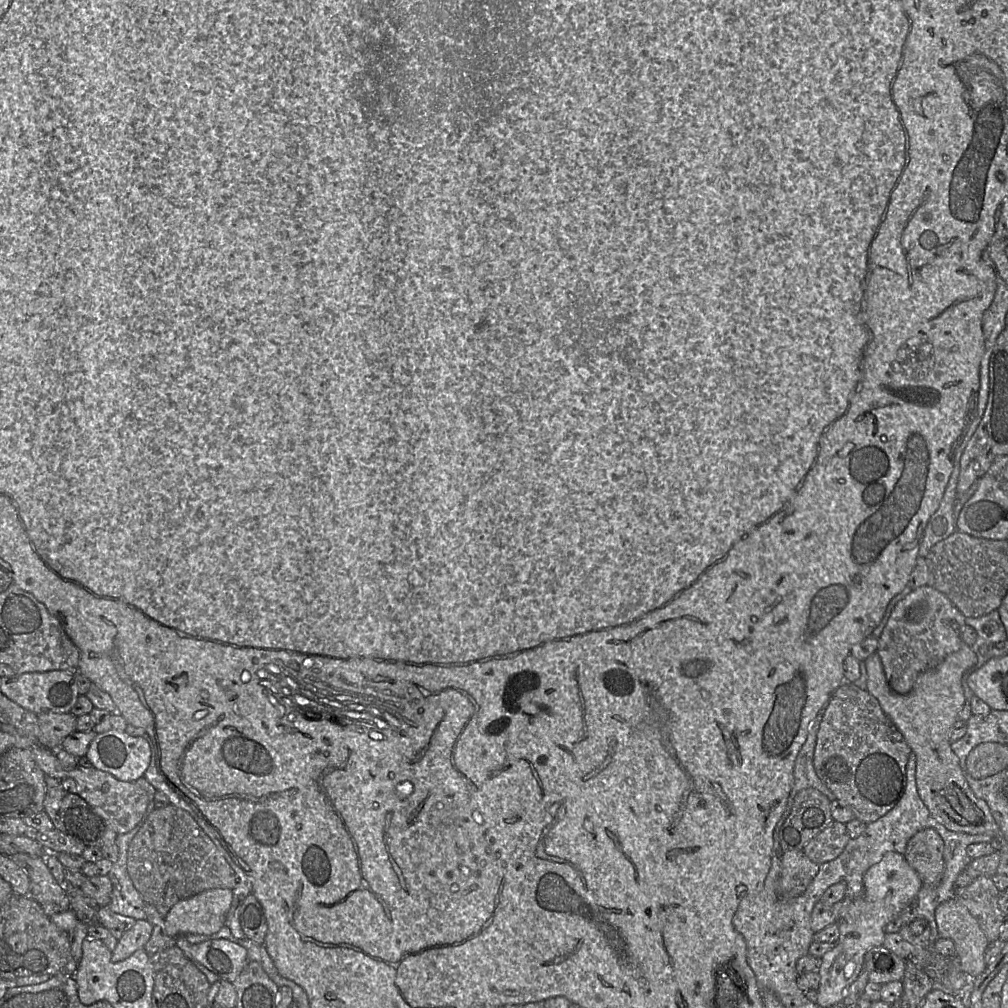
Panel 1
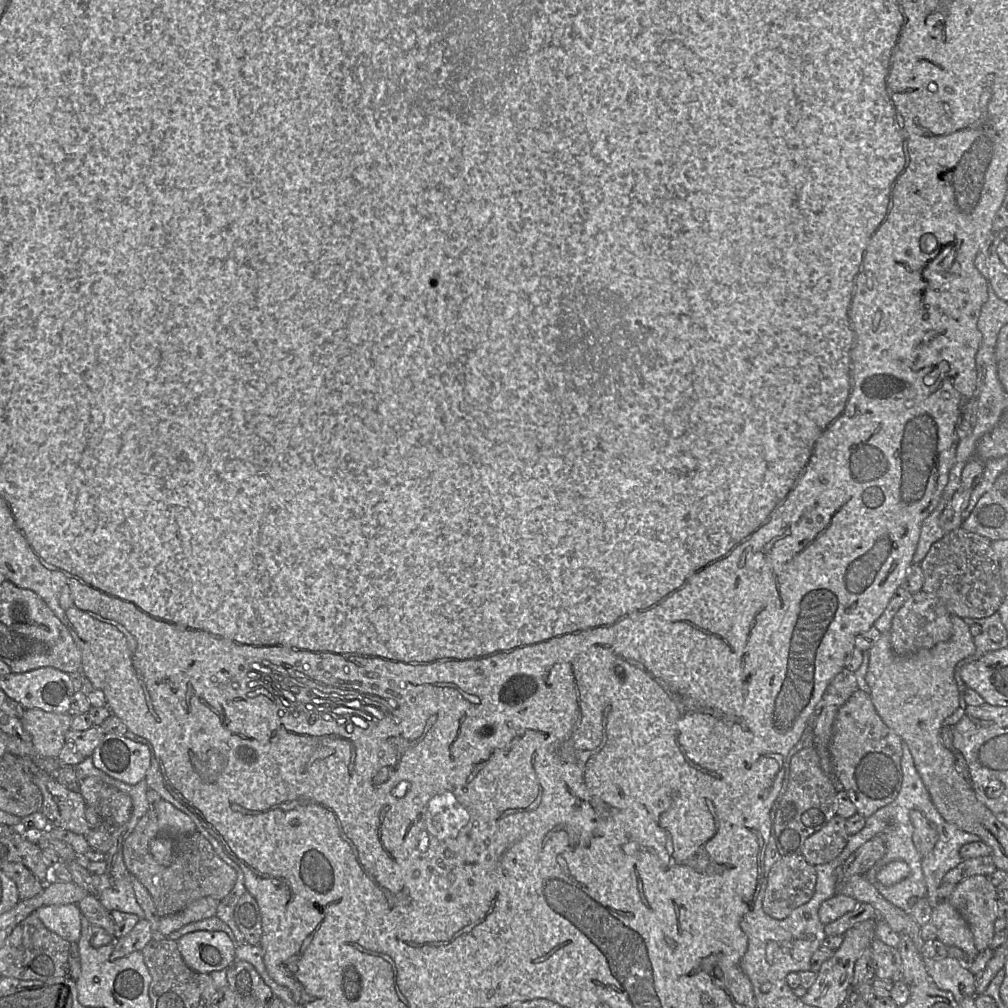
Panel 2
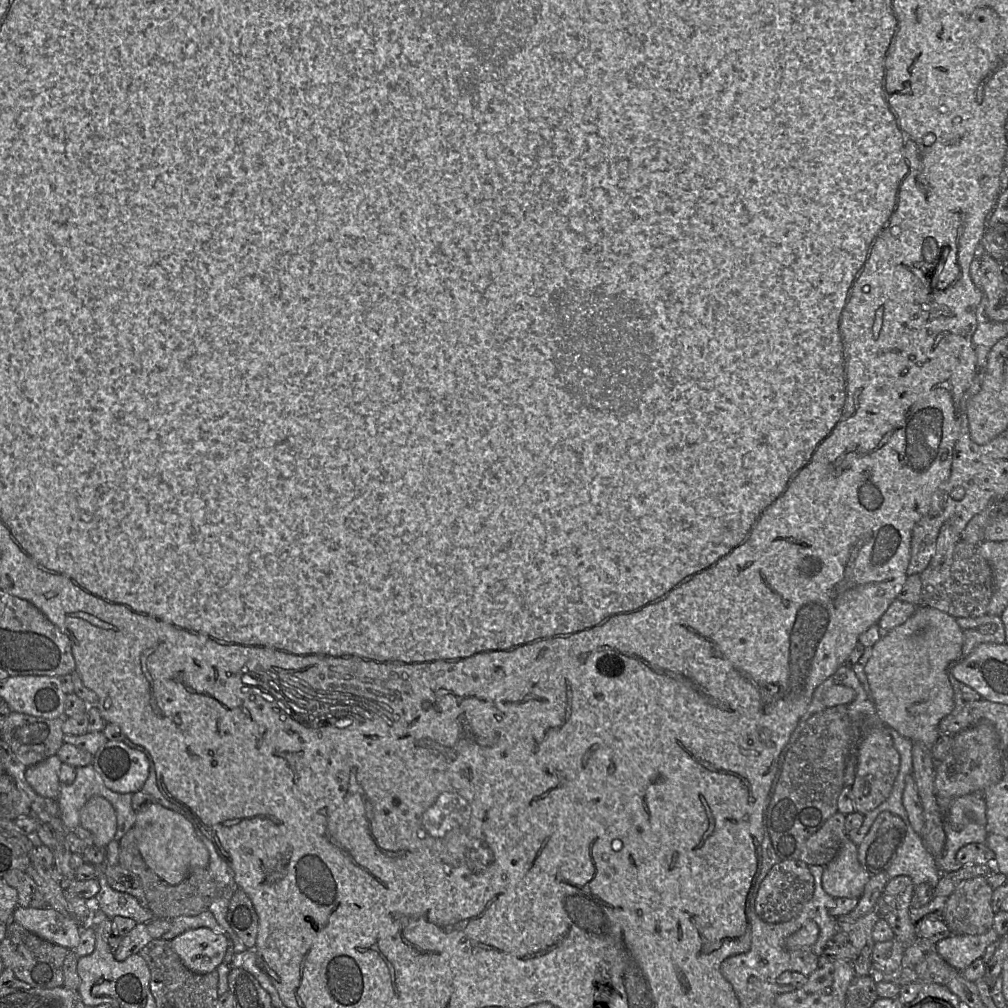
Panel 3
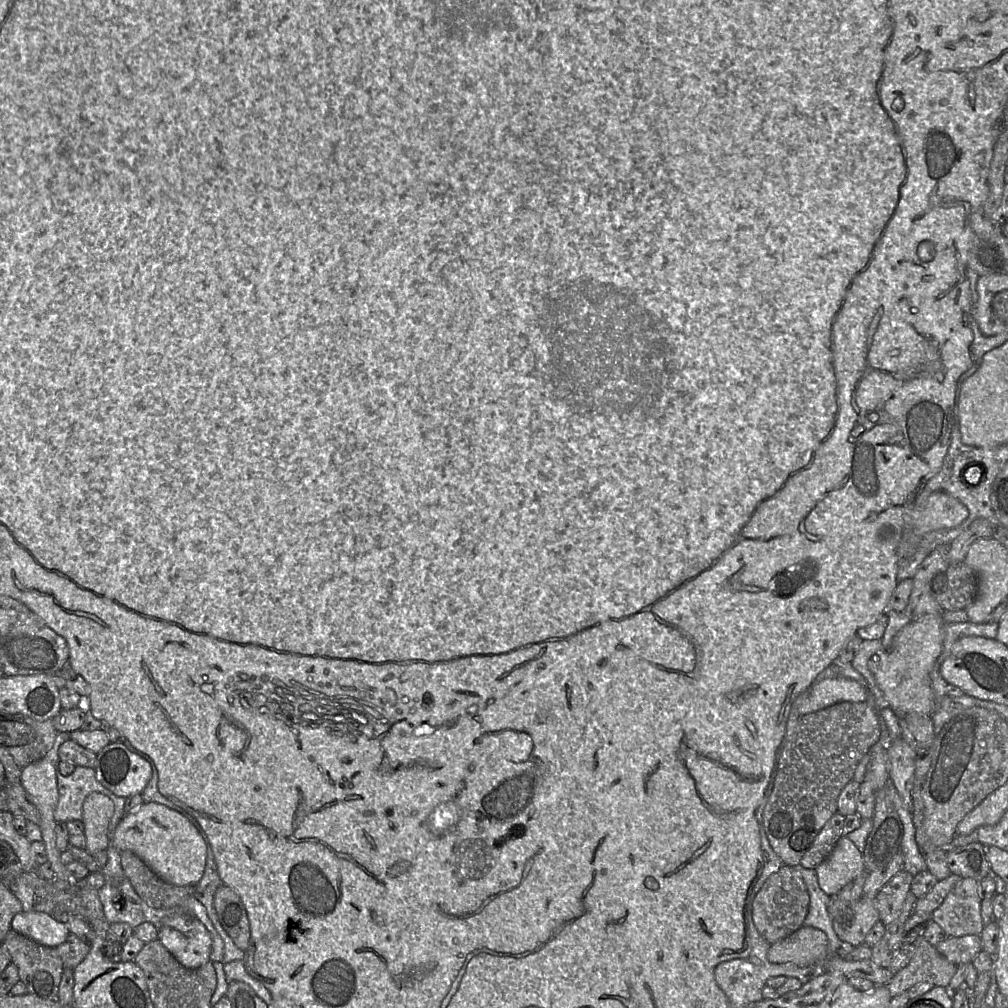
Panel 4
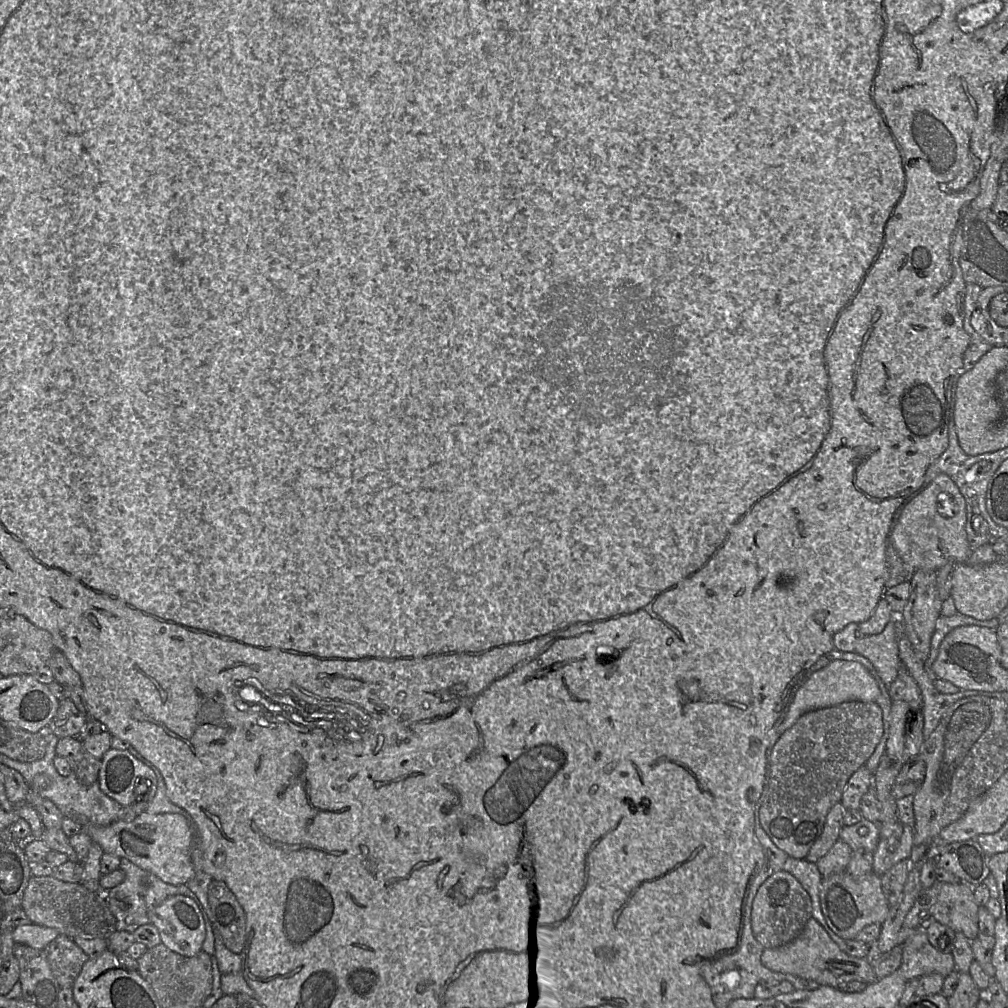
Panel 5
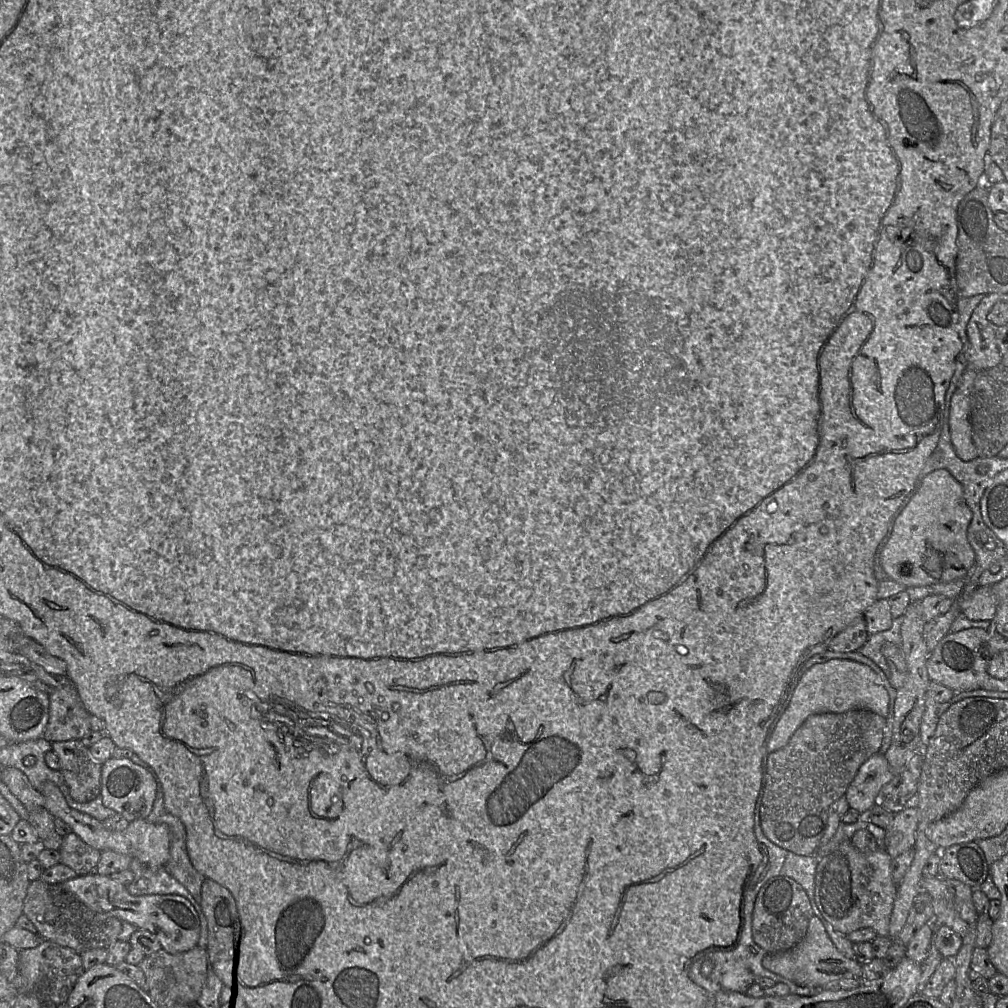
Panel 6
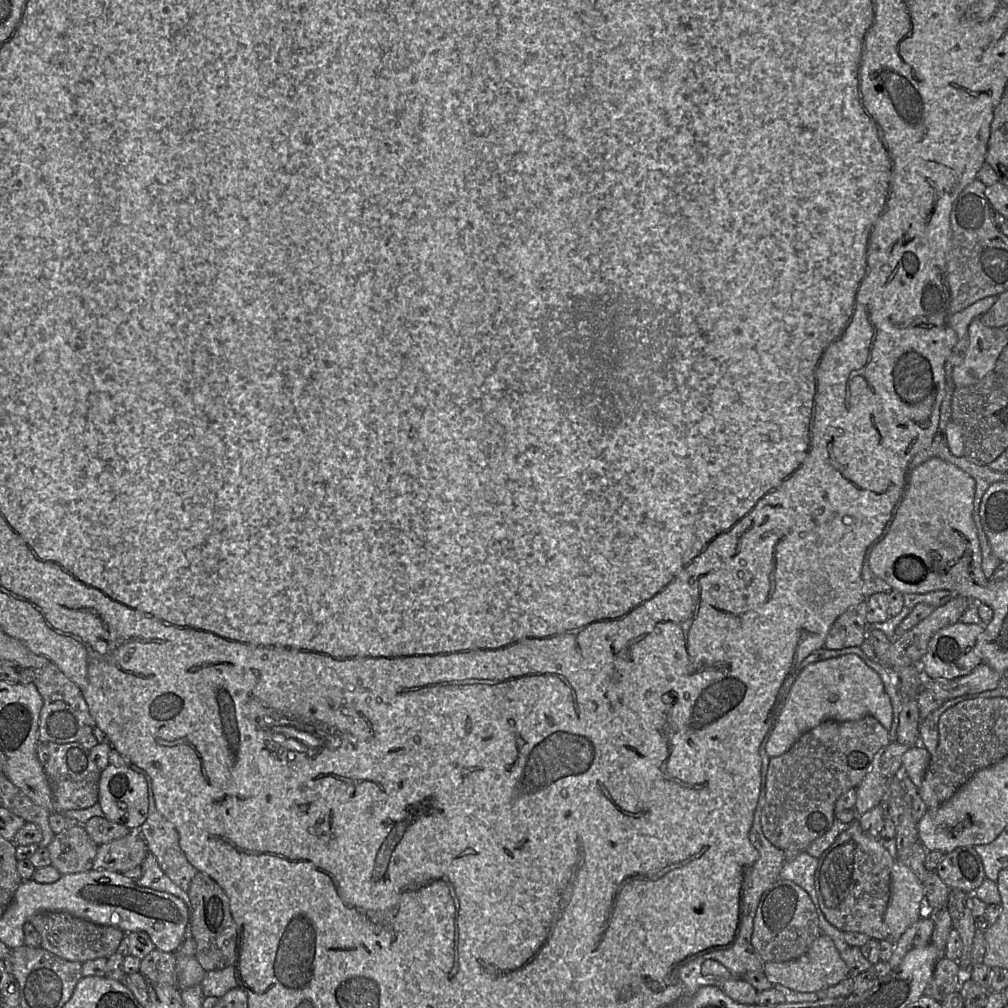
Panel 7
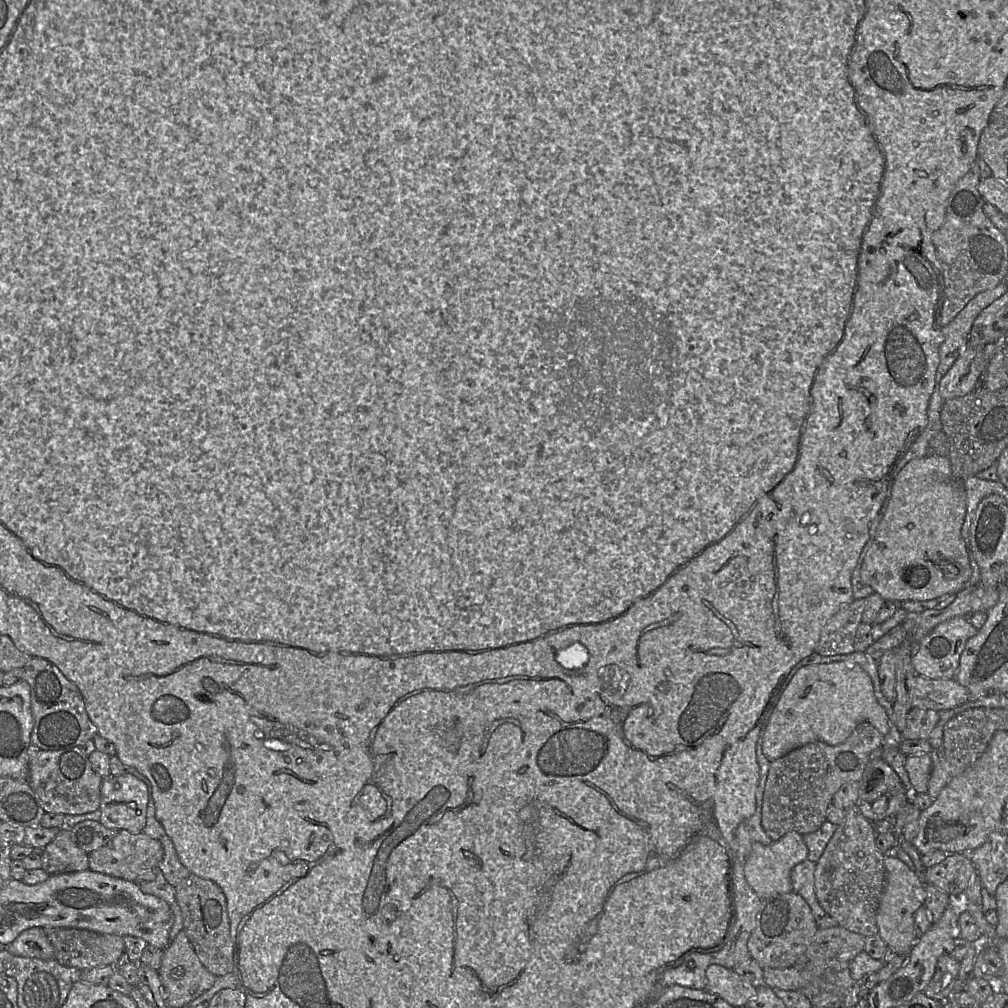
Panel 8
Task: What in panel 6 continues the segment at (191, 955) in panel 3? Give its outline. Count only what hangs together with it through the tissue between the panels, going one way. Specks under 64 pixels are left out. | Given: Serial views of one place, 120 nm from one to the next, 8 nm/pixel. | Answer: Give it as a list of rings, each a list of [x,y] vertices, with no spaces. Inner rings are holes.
[[[91,872],[85,875],[77,875],[72,879],[62,882],[60,884],[60,888],[75,895],[82,903],[96,912],[111,915],[120,921],[133,924],[138,929],[149,931],[157,938],[161,949],[170,954],[186,952],[198,944],[200,937],[200,921],[198,914],[193,905],[180,895],[153,894],[134,896],[127,891],[125,885],[114,881],[109,876],[102,876],[96,872]]]

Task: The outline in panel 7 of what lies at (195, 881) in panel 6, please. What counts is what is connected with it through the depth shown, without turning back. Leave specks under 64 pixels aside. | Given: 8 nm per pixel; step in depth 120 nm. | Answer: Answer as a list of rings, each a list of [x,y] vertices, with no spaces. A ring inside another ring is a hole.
[[[149,775],[145,776],[148,783],[148,817],[140,827],[140,833],[148,847],[148,852],[152,853],[158,862],[163,873],[183,891],[188,891],[191,880],[198,872],[187,860],[179,845],[179,835],[175,827],[167,821],[156,809],[152,782]]]

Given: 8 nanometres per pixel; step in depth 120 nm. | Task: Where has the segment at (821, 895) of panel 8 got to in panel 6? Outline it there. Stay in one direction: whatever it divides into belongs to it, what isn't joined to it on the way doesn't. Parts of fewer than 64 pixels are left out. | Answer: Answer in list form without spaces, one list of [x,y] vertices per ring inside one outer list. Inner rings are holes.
[[[851,840],[842,842],[832,853],[819,858],[815,877],[816,904],[839,934],[848,935],[862,928],[871,928],[878,936],[889,936],[898,886],[892,879],[891,862],[892,858],[885,850],[864,854]]]

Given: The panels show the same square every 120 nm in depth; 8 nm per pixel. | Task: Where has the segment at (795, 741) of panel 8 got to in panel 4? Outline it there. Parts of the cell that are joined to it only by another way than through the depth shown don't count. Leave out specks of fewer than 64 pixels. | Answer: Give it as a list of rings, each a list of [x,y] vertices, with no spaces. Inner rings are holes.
[[[837,677],[815,681],[794,701],[800,715],[819,711],[840,702],[864,702],[868,690],[858,682]]]

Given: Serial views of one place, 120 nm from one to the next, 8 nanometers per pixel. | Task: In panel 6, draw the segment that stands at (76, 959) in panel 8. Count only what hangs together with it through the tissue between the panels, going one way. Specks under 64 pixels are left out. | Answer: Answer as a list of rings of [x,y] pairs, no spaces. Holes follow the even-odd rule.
[[[41,879],[30,882],[23,904],[23,915],[26,915],[37,929],[38,935],[46,941],[52,941],[68,947],[81,954],[93,948],[108,948],[118,940],[122,921],[96,912],[75,895],[60,888],[60,884],[48,884]]]

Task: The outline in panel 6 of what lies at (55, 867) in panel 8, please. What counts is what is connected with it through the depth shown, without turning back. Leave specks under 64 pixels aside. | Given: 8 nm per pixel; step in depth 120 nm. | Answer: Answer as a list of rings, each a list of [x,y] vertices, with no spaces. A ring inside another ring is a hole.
[[[73,832],[62,837],[58,851],[60,863],[70,867],[77,875],[95,872],[101,854]]]

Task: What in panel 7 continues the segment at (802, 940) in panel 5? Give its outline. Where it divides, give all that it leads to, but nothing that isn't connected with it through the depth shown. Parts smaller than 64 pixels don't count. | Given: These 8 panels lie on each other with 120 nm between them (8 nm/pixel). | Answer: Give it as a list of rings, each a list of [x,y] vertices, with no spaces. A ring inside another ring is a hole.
[[[822,933],[799,958],[786,962],[766,962],[763,971],[772,984],[780,984],[796,992],[819,992],[850,977],[849,968],[833,940]]]

